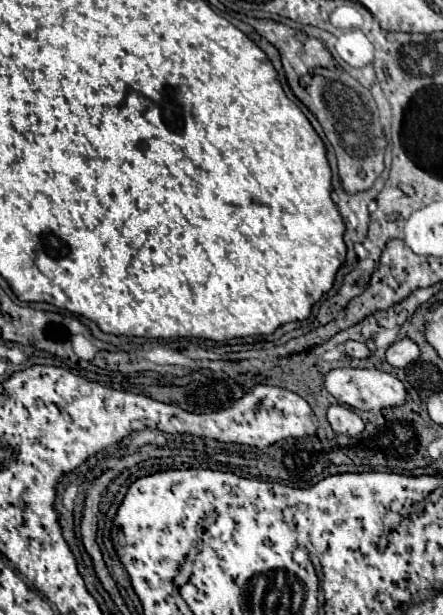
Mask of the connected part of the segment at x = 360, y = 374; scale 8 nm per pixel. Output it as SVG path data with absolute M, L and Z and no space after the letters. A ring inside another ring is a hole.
M352 367L332 369L324 377L324 385L326 385L328 393L332 397L336 397L340 403L346 403L346 405L350 405L354 409L362 409L362 411L402 405L406 399L404 385L396 377L392 377L390 373L378 371L378 369L352 369Z

